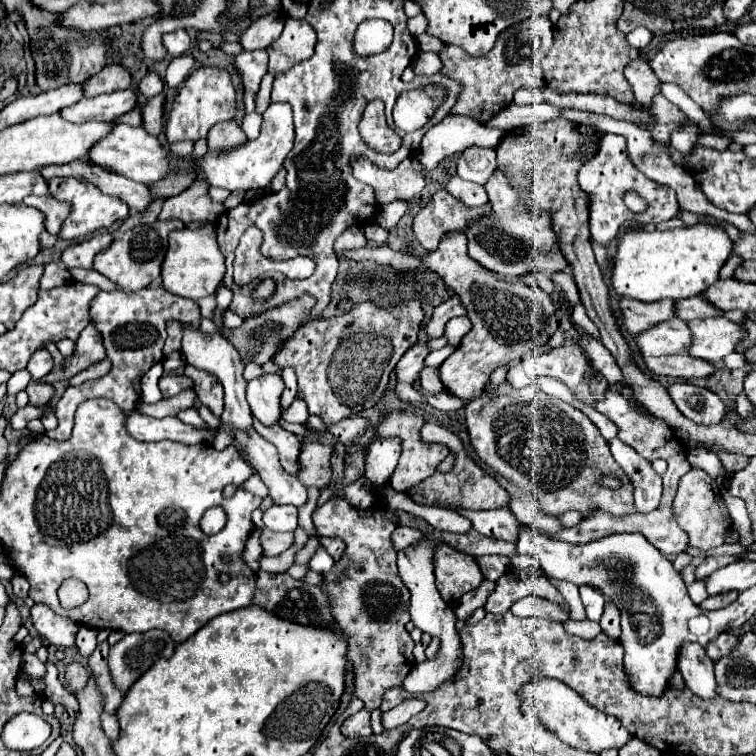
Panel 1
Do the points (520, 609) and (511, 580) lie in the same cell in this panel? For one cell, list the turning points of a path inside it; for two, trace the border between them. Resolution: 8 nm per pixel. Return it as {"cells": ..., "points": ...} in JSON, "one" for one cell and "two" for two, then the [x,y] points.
{"cells":"two","points":[[510,610],[516,601],[527,596],[536,596],[549,599],[567,611]]}

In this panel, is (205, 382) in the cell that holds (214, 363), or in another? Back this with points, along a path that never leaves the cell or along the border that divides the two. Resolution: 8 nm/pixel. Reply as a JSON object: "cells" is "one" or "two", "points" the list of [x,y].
{"cells":"two","points":[[186,364],[212,373],[212,375],[215,375],[220,380],[224,390],[224,412],[221,417]]}

